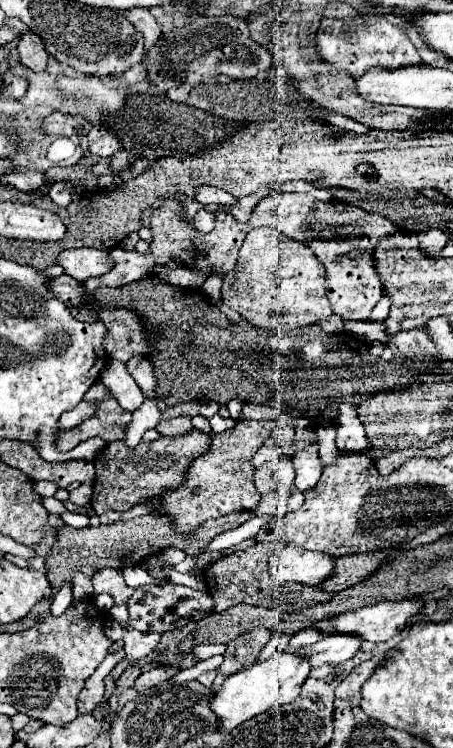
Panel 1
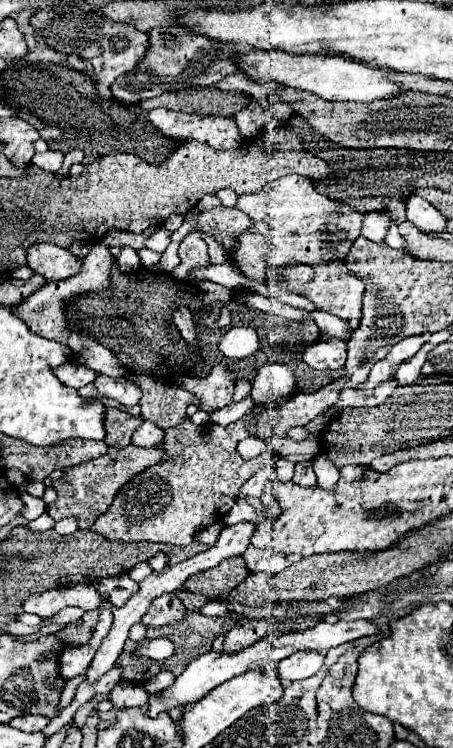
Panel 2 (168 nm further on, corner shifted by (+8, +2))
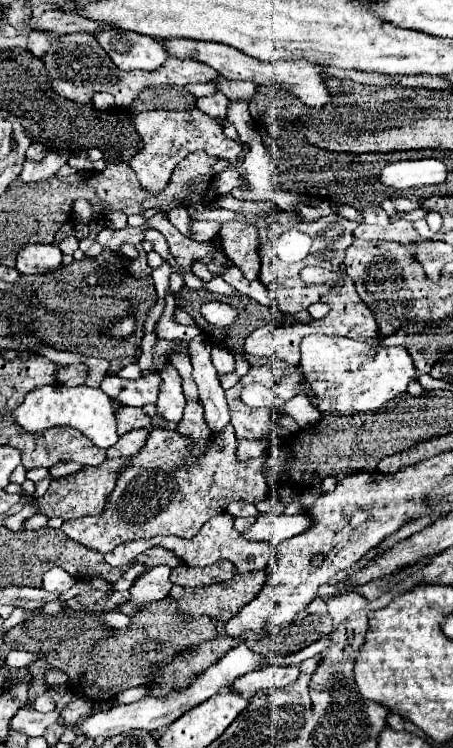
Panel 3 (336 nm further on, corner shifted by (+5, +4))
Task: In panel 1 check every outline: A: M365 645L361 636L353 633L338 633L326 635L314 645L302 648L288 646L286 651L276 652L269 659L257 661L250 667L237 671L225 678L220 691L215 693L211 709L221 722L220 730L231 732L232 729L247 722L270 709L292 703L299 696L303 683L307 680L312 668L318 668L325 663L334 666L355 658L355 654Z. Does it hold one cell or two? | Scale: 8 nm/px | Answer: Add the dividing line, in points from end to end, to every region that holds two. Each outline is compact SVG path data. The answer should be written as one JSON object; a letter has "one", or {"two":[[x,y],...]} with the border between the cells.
{"A":{"two":[[286,649],[296,654],[305,655],[312,667]]}}

